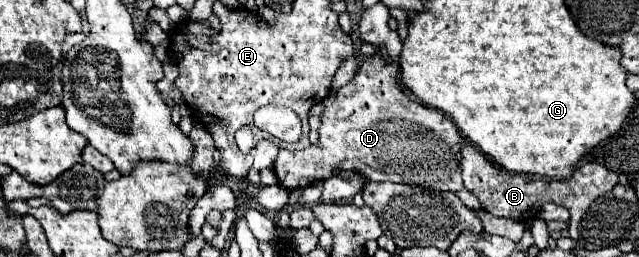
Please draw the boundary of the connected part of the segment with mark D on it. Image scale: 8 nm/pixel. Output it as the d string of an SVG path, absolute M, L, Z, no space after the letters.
M380 53L370 55L360 65L356 77L342 89L338 89L332 105L322 113L322 127L318 143L310 145L304 151L286 151L280 149L276 159L276 177L286 189L302 189L316 181L324 181L332 177L334 169L338 171L358 171L370 181L392 181L406 185L424 185L436 191L452 191L460 195L460 199L474 211L480 211L482 205L470 193L460 177L460 161L462 161L462 145L466 139L460 135L456 125L436 109L424 107L420 101L410 99L402 89L398 89L398 63L392 59L384 59Z

